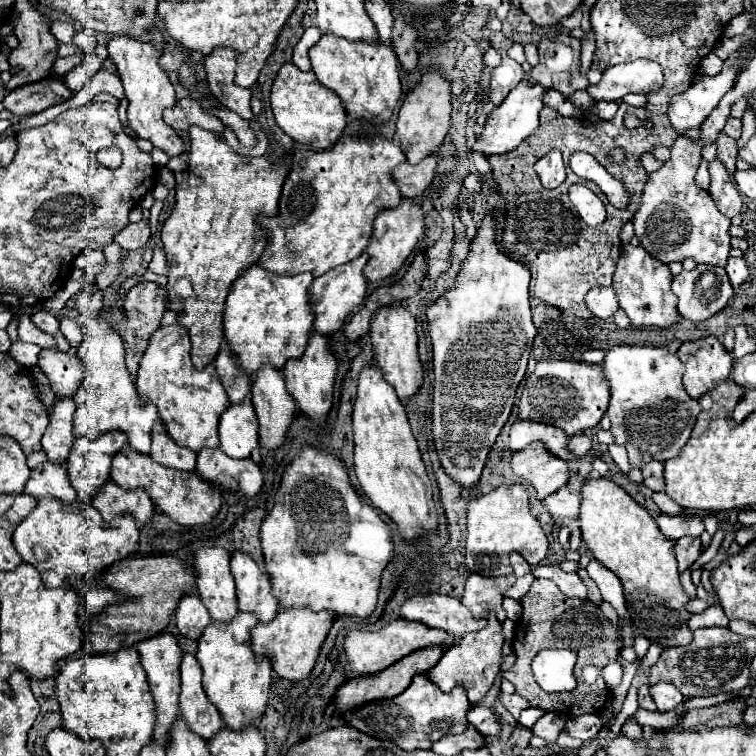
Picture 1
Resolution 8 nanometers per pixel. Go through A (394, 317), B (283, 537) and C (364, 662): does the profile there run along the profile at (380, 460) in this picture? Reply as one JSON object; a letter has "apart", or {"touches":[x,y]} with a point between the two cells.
{"A":{"touches":[388,382]},"B":{"touches":[377,510]},"C":"apart"}

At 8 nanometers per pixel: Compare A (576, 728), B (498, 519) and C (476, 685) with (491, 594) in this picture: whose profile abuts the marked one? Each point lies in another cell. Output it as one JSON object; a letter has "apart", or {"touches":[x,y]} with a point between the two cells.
{"A":"apart","B":{"touches":[490,576]},"C":{"touches":[495,615]}}

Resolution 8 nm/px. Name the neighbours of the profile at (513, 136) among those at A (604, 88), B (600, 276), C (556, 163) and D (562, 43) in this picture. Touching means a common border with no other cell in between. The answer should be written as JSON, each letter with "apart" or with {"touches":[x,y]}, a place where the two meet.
{"A":"apart","B":{"touches":[524,139]},"C":"apart","D":{"touches":[536,83]}}

